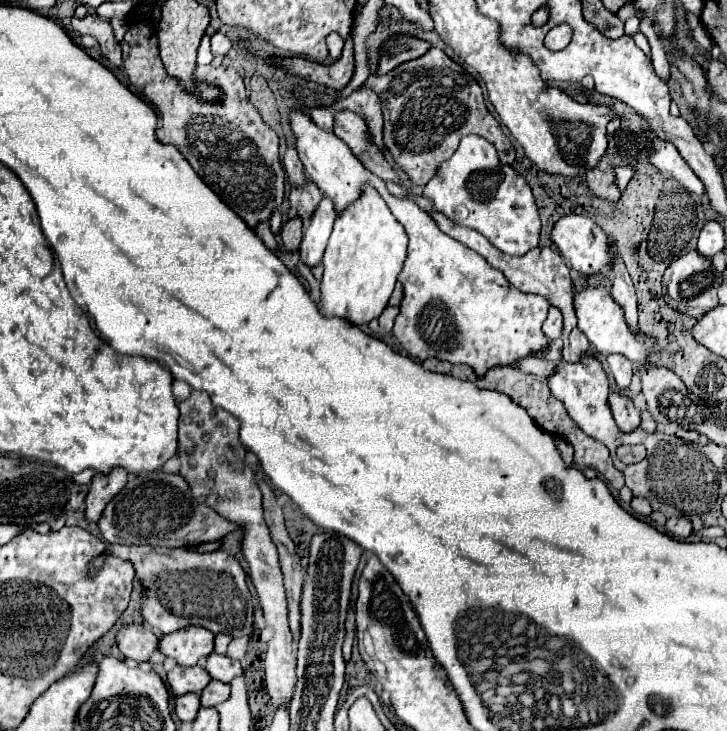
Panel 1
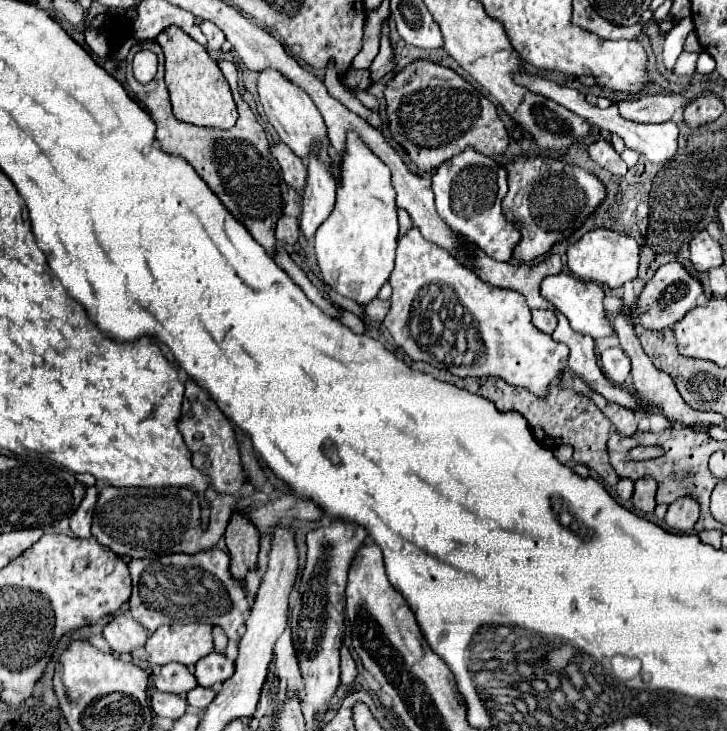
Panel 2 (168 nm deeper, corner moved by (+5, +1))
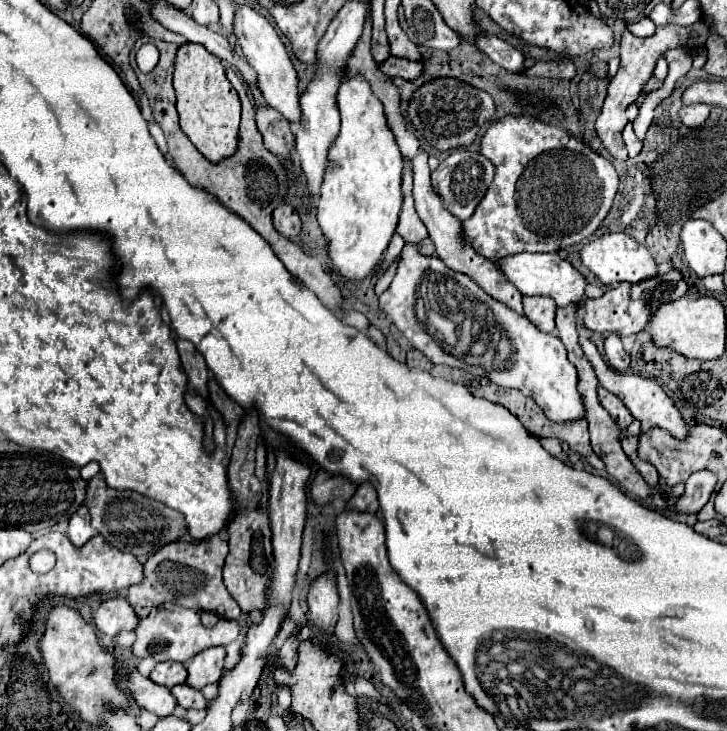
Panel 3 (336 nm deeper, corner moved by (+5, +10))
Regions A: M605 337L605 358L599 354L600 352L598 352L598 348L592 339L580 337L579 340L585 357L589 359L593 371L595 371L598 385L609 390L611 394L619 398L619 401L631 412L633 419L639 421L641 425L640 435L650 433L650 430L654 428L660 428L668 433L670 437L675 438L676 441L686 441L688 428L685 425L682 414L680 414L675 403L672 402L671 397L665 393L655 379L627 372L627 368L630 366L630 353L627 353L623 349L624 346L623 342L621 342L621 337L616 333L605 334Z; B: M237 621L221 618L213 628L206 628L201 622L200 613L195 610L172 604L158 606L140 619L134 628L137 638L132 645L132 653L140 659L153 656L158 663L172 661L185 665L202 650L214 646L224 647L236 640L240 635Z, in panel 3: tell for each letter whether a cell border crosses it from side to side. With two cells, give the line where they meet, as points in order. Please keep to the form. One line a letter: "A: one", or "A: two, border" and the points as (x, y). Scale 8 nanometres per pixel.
A: two, border (605, 358), (616, 371), (626, 372)
B: one

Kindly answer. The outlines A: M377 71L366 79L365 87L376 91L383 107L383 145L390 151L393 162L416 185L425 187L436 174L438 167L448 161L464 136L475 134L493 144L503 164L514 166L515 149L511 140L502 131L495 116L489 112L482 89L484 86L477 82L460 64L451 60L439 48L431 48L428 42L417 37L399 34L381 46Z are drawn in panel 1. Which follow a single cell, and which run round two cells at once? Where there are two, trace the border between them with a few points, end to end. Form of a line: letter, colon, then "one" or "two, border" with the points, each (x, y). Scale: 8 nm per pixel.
A: two, border (430, 47), (418, 57), (404, 61), (385, 73), (378, 74), (375, 72)

